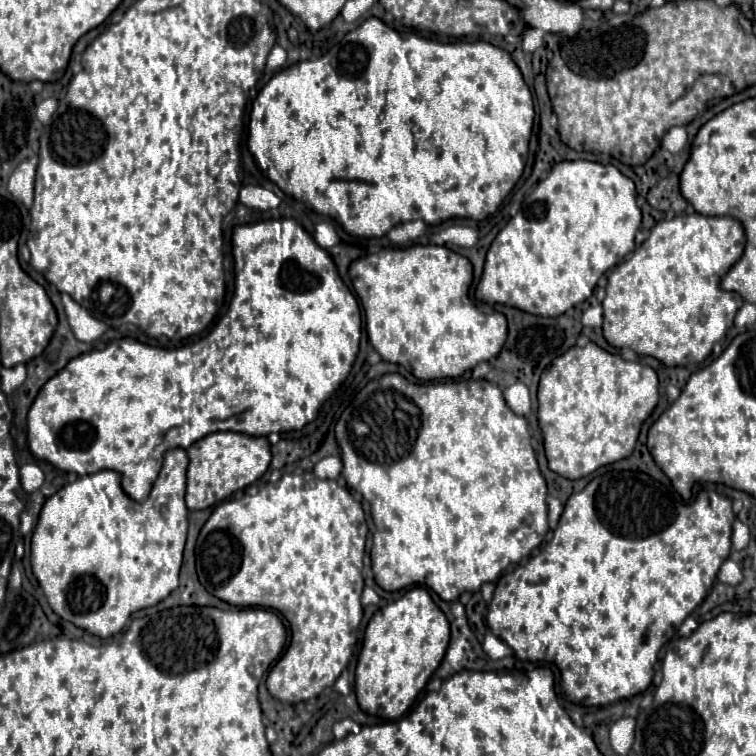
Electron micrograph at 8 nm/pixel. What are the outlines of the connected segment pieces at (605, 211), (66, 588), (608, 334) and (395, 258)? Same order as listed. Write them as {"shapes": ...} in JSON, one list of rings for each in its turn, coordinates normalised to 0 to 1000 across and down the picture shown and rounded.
{"shapes":[[[[784,213],[737,216],[726,234],[713,239],[713,245],[694,261],[689,279],[649,321],[628,393],[639,401],[665,401],[716,419],[745,417],[763,401],[776,398],[800,358],[813,353],[840,329],[840,308],[848,298],[848,279],[840,263],[843,255],[837,239],[811,218],[792,218]]],[[[245,594],[221,597],[205,644],[189,665],[163,652],[160,628],[155,623],[131,623],[107,631],[60,663],[41,713],[41,750],[67,806],[81,819],[142,845],[165,831],[179,808],[208,800],[237,776],[237,753],[247,710],[247,618],[250,604]]],[[[917,282],[917,284],[898,284],[898,287],[890,287],[885,292],[872,292],[861,303],[861,311],[853,316],[853,321],[837,335],[837,340],[832,340],[821,351],[816,351],[816,356],[806,364],[803,390],[798,396],[798,411],[800,411],[798,414],[798,422],[800,422],[798,425],[798,446],[800,446],[800,451],[808,459],[816,459],[816,462],[832,459],[832,462],[837,462],[845,470],[866,472],[866,475],[872,475],[880,483],[911,483],[911,480],[927,480],[927,478],[933,478],[938,472],[943,456],[952,452],[960,444],[962,435],[970,430],[972,414],[983,403],[983,396],[976,388],[956,385],[954,382],[954,369],[978,345],[978,340],[983,337],[983,332],[985,332],[985,306],[983,306],[980,295],[975,290],[970,290],[970,287],[933,287],[933,284]]],[[[546,324],[546,327],[538,327],[538,329],[507,329],[496,337],[485,337],[485,340],[478,340],[472,345],[464,348],[462,353],[462,364],[464,364],[464,372],[467,372],[467,380],[478,396],[478,403],[483,409],[483,422],[485,422],[485,443],[488,443],[488,451],[491,456],[496,459],[496,464],[507,472],[507,478],[515,478],[515,480],[525,480],[525,483],[533,483],[536,488],[546,491],[546,496],[557,504],[573,504],[573,501],[602,501],[602,499],[610,499],[612,493],[623,491],[631,485],[631,480],[639,480],[639,478],[647,478],[652,472],[657,472],[665,462],[665,454],[671,451],[671,422],[668,417],[652,411],[647,417],[636,414],[626,401],[623,401],[623,393],[620,393],[620,382],[623,382],[623,374],[626,374],[626,353],[620,348],[620,343],[615,343],[612,337],[604,337],[599,335],[597,329],[591,327],[578,327],[578,324]]]]}

